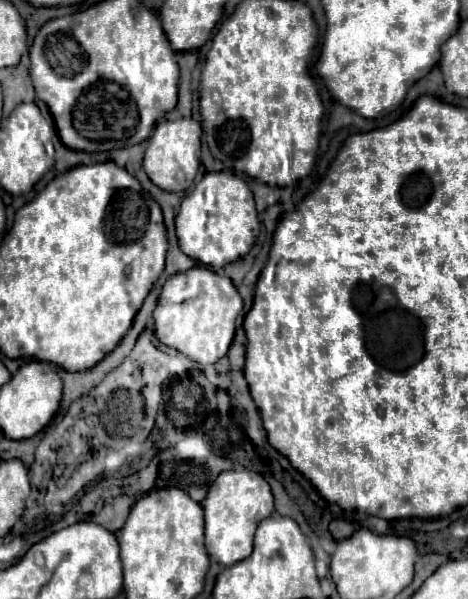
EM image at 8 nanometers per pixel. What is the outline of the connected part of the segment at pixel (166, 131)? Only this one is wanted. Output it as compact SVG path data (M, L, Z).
M160 119L144 155L144 171L150 181L164 191L184 191L192 185L200 167L202 127L194 119Z

